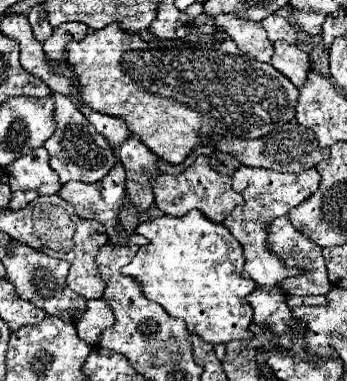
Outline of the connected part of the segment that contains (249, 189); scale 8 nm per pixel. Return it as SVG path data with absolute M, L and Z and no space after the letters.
M240 167L234 177L232 177L232 187L244 195L244 203L236 207L224 221L226 229L236 237L236 241L242 243L244 247L244 259L246 265L242 273L256 281L258 287L278 287L282 289L282 281L288 277L302 275L304 269L298 267L288 267L278 255L274 255L266 245L268 245L268 223L272 223L276 217L288 215L288 211L302 201L306 201L318 187L320 187L320 173L316 169L308 169L296 175L290 173L278 173L270 169L256 169L256 167Z

